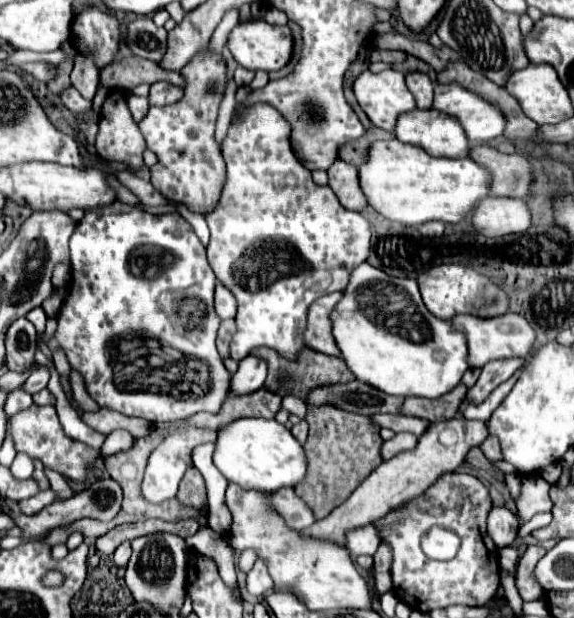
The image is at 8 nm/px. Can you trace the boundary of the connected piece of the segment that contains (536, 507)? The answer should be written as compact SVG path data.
M539 473L521 475L521 497L517 499L517 515L523 523L527 523L533 515L551 511L553 503L549 497L551 483L547 483Z

